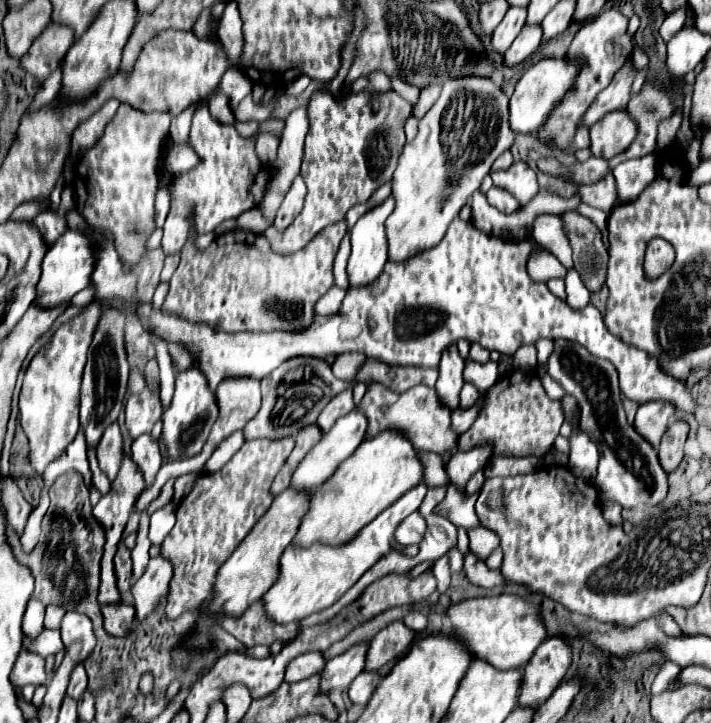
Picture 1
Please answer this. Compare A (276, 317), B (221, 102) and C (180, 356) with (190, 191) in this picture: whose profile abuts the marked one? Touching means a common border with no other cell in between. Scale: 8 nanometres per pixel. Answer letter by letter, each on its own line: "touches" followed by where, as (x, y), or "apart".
A: touches (187, 238)
B: touches (214, 117)
C: apart

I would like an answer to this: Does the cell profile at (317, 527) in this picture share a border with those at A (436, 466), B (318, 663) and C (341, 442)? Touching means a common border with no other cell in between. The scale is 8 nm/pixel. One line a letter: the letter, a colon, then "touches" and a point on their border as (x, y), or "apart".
A: touches (424, 465)
B: apart
C: touches (342, 462)

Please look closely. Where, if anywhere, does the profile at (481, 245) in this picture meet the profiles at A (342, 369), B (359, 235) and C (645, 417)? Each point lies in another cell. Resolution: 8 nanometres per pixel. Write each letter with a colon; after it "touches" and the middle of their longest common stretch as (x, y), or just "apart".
A: touches (353, 351)
B: touches (372, 280)
C: touches (661, 400)

